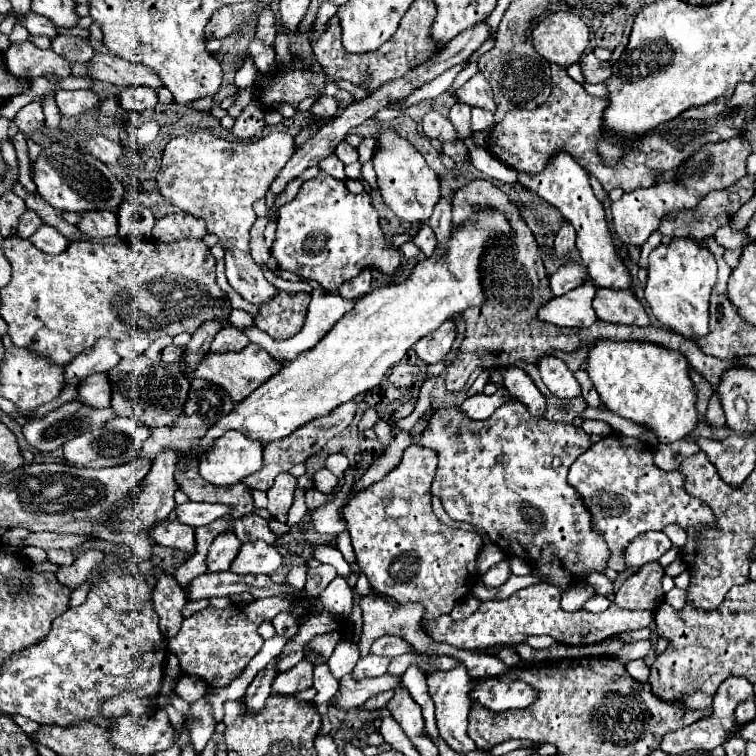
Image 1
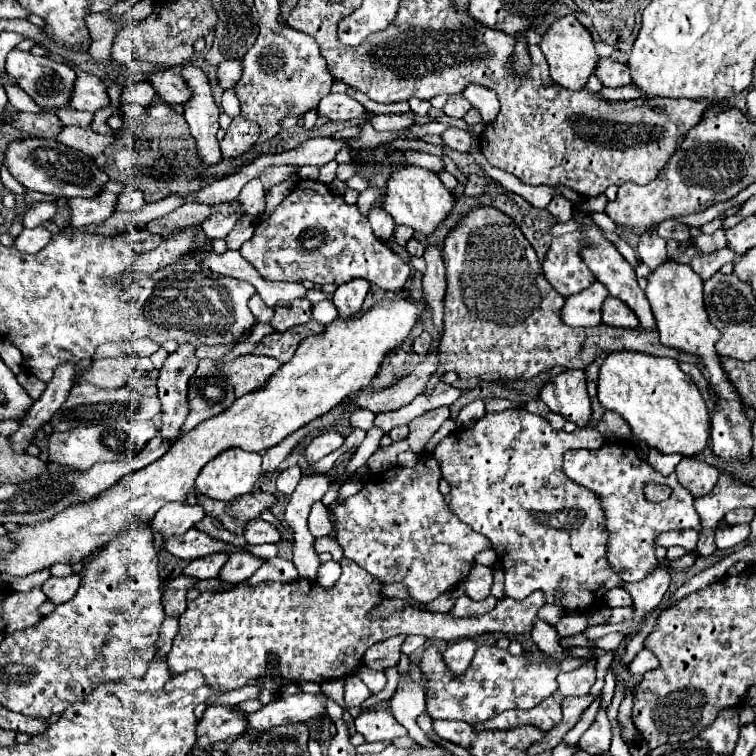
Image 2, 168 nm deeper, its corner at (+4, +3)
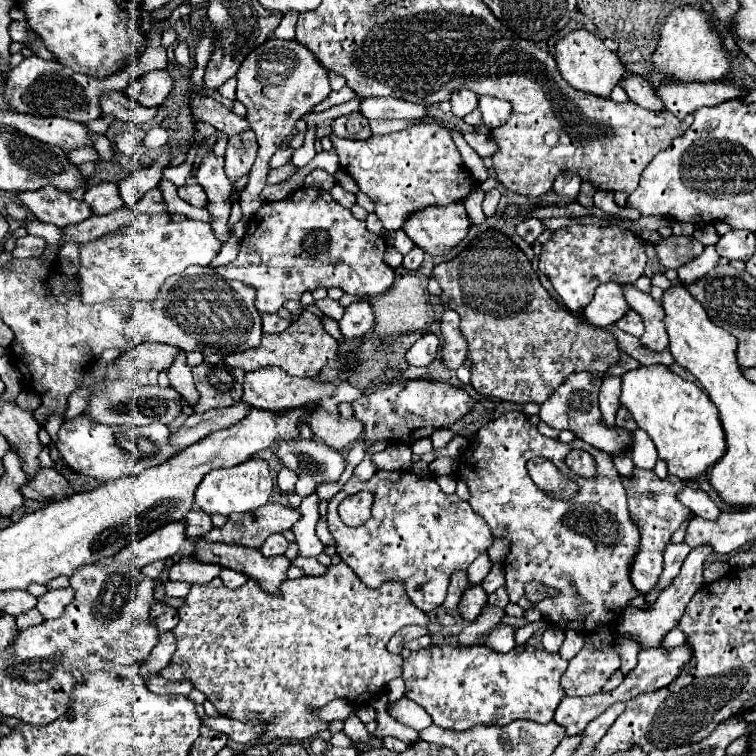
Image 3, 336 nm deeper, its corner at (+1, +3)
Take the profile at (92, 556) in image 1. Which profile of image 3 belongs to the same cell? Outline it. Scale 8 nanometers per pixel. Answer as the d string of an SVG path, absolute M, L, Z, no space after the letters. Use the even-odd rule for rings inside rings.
M59 588L59 590L47 590L41 598L37 598L37 610L49 620L59 618L65 610L65 606L73 600L73 588Z

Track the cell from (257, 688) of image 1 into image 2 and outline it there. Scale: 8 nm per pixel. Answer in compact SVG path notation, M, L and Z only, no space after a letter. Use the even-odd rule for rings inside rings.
M232 706L228 708L206 708L204 716L198 720L196 736L198 736L198 748L208 750L214 742L222 742L234 736L240 736L246 730L244 726L244 714L234 712Z

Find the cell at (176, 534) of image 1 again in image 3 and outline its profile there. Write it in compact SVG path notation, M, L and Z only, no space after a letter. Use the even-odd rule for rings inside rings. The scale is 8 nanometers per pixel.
M197 538L193 544L193 558L199 562L213 562L231 570L239 570L249 578L255 578L267 592L277 590L291 564L285 556L267 558L259 552L259 548L211 542L205 538Z

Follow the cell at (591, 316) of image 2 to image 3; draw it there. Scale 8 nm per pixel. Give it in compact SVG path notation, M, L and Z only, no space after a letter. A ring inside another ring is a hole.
M607 282L595 290L595 298L583 308L581 314L589 324L607 328L617 322L627 310L629 304L623 298L621 286L617 286L615 282Z

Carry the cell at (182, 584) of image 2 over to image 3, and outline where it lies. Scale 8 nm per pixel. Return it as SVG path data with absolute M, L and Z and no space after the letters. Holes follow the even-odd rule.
M165 602L153 604L151 606L151 616L153 616L153 620L155 620L155 624L161 632L173 630L179 624L179 614L175 614L175 608L165 604Z

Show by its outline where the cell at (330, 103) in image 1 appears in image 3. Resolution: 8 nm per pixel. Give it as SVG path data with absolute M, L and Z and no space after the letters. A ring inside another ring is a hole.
M363 98L359 112L369 120L387 120L387 118L423 118L427 116L427 108L411 102L403 102L399 98Z

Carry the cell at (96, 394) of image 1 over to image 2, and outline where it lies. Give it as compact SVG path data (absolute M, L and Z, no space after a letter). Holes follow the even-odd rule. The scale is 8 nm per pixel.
M138 354L94 360L90 370L86 372L86 382L98 384L100 388L124 386L130 380L136 364L138 364Z

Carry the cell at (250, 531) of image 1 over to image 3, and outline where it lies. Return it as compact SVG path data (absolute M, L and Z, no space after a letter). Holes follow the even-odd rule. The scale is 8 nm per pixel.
M271 534L271 538L267 538L265 544L261 546L261 552L265 556L285 554L285 550L287 550L287 538L283 534Z

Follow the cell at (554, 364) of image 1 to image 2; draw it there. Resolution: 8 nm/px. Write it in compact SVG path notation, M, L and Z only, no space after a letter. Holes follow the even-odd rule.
M576 370L574 378L570 372L558 374L552 382L542 388L540 398L550 408L550 412L564 416L568 422L574 422L580 428L590 426L592 406L590 396L586 392L584 370Z

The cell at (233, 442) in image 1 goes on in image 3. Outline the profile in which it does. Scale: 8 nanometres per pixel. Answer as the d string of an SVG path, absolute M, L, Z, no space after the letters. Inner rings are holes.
M251 458L233 468L209 472L195 492L195 504L199 506L199 510L207 514L217 512L217 514L229 516L233 512L251 512L263 506L269 500L271 492L273 492L273 478L269 474L267 462L263 458Z

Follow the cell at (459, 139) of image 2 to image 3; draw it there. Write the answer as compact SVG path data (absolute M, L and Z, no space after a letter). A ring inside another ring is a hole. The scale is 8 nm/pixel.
M467 132L463 134L463 138L467 140L467 144L481 156L481 158L487 158L487 156L493 156L493 152L497 150L493 138L489 138L489 134L475 134L475 132Z

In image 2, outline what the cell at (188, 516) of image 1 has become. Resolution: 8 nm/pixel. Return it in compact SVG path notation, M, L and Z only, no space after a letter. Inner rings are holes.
M170 502L168 506L162 506L152 520L152 534L160 534L162 540L168 540L170 536L182 536L186 534L196 522L204 518L204 510L200 506Z

